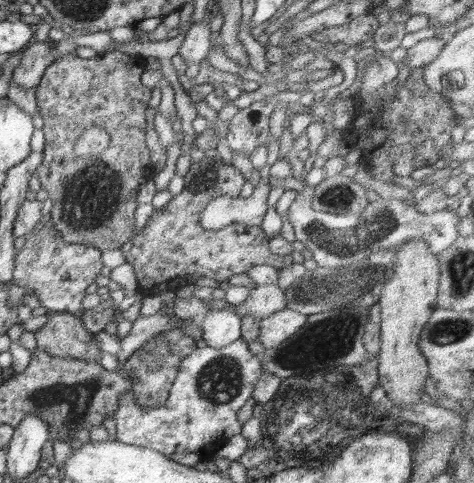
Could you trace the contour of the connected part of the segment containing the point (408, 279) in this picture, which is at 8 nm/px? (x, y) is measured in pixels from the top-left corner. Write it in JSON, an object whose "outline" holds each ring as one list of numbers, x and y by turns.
{"outline":[[411,239,395,250,393,275,385,282,378,300,381,307,378,384,384,399,389,398,393,406,404,408,409,404,418,404,425,394,428,362,421,352,419,339,431,313,438,308,440,262,425,240]]}

